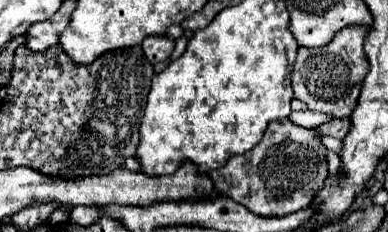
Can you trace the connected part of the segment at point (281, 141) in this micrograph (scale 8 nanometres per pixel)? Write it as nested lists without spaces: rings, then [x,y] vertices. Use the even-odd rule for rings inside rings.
[[[280,119],[268,123],[268,131],[264,133],[264,139],[252,147],[252,151],[244,155],[236,155],[236,159],[228,159],[220,171],[212,171],[210,177],[214,179],[216,191],[220,191],[226,197],[232,197],[236,203],[248,207],[250,211],[256,211],[258,215],[288,215],[294,211],[300,211],[308,207],[314,197],[324,189],[324,181],[328,179],[328,161],[326,161],[326,147],[322,143],[322,135],[314,129],[298,127],[290,119]]]

